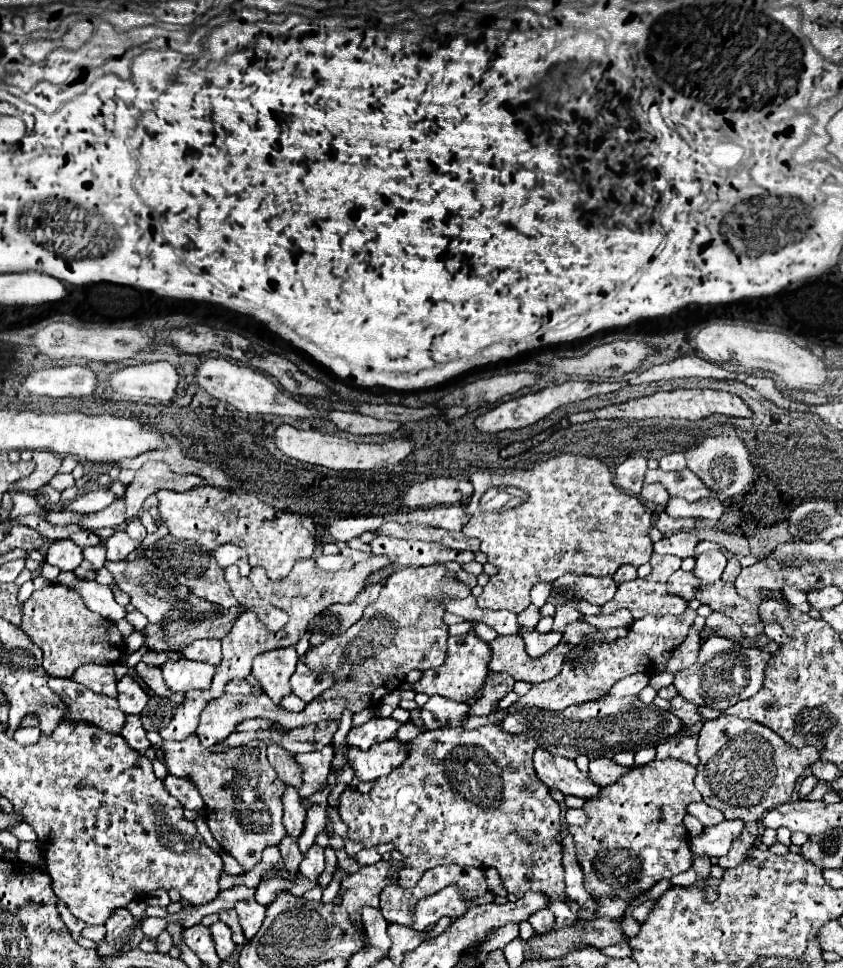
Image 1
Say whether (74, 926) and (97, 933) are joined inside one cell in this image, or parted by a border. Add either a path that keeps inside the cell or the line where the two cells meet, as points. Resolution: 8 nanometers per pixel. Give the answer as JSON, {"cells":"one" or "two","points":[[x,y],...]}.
{"cells":"two","points":[[87,925],[84,928],[84,931],[82,932],[82,936],[85,937],[85,939],[92,940],[92,942],[95,942],[98,945]]}

